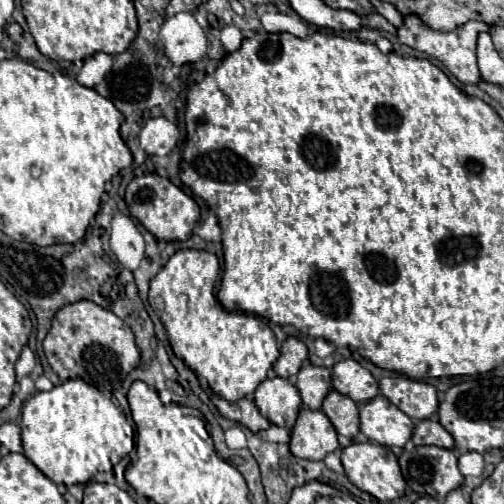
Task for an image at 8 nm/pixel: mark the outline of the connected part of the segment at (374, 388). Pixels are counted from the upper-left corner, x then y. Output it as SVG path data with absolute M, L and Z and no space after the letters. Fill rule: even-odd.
M343 360L333 366L333 388L357 404L365 404L379 394L379 382L355 360Z

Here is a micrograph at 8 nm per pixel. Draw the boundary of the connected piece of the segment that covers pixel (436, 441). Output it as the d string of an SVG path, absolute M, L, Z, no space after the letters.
M431 418L417 422L415 432L413 432L413 442L415 442L415 446L421 446L421 444L433 444L433 446L441 446L441 448L455 446L453 436L437 420L431 420Z

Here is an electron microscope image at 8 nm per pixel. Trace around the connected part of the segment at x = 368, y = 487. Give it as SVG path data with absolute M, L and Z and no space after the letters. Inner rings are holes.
M353 442L351 446L341 450L341 462L347 478L363 492L375 496L377 500L399 500L407 488L401 468L397 464L397 456L375 442Z

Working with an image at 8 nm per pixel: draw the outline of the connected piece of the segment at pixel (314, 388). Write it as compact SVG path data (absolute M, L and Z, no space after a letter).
M305 364L297 374L297 390L301 392L303 404L311 410L319 410L323 398L331 390L331 370L323 366Z

